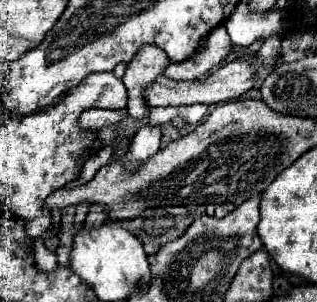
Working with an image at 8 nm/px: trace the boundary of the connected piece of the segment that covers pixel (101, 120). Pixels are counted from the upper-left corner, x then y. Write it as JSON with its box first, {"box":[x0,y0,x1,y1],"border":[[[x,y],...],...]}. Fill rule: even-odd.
{"box":[78,108,126,130],"border":[[[90,108],[84,110],[78,118],[78,126],[82,130],[98,130],[102,126],[116,126],[120,124],[120,120],[126,116],[124,110],[116,112],[116,110],[98,110],[98,108]]]}

